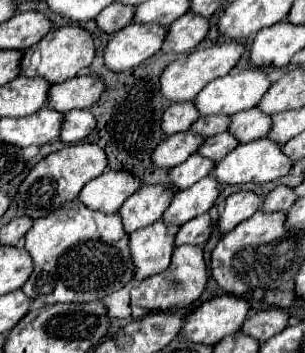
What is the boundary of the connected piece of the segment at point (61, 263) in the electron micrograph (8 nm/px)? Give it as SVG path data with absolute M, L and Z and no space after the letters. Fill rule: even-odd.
M77 198L61 204L57 212L35 220L25 236L25 250L35 262L31 278L21 288L31 300L43 304L95 302L133 282L129 264L129 234L119 214L89 210Z

